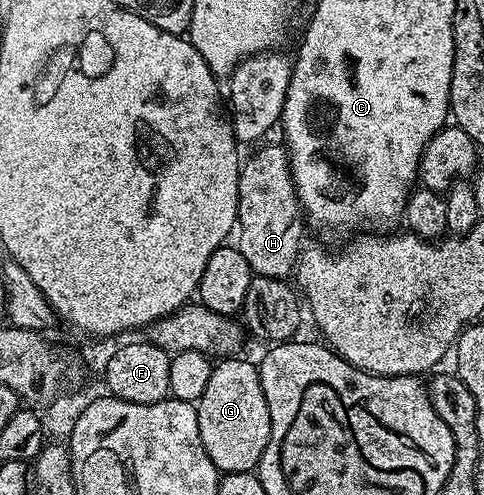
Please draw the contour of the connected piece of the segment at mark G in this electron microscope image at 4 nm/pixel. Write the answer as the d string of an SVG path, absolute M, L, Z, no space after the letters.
M228 356L216 361L211 367L209 384L205 384L205 392L195 406L197 412L197 428L201 432L201 444L213 460L213 464L223 474L251 472L256 469L265 452L265 444L269 444L269 404L265 404L265 392L261 388L259 367L253 361L246 362L243 356Z

